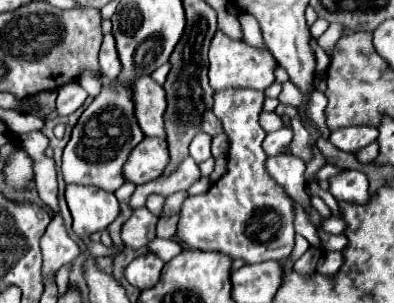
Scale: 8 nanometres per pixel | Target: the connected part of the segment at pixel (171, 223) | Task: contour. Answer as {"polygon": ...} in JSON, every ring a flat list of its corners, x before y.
{"polygon":[[179,214,160,218,156,226,156,234,159,238,170,239,176,234]]}

